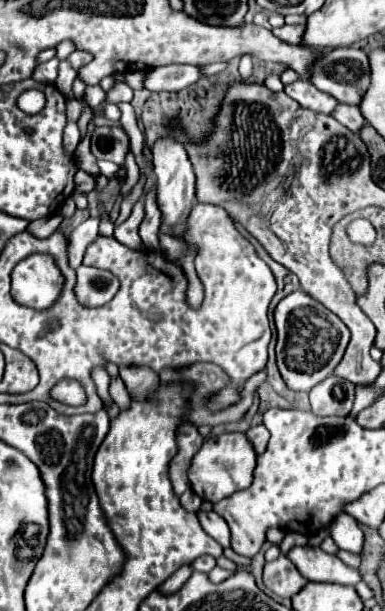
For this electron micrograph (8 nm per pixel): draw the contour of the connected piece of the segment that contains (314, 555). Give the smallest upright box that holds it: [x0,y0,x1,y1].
[288,547,362,585]

